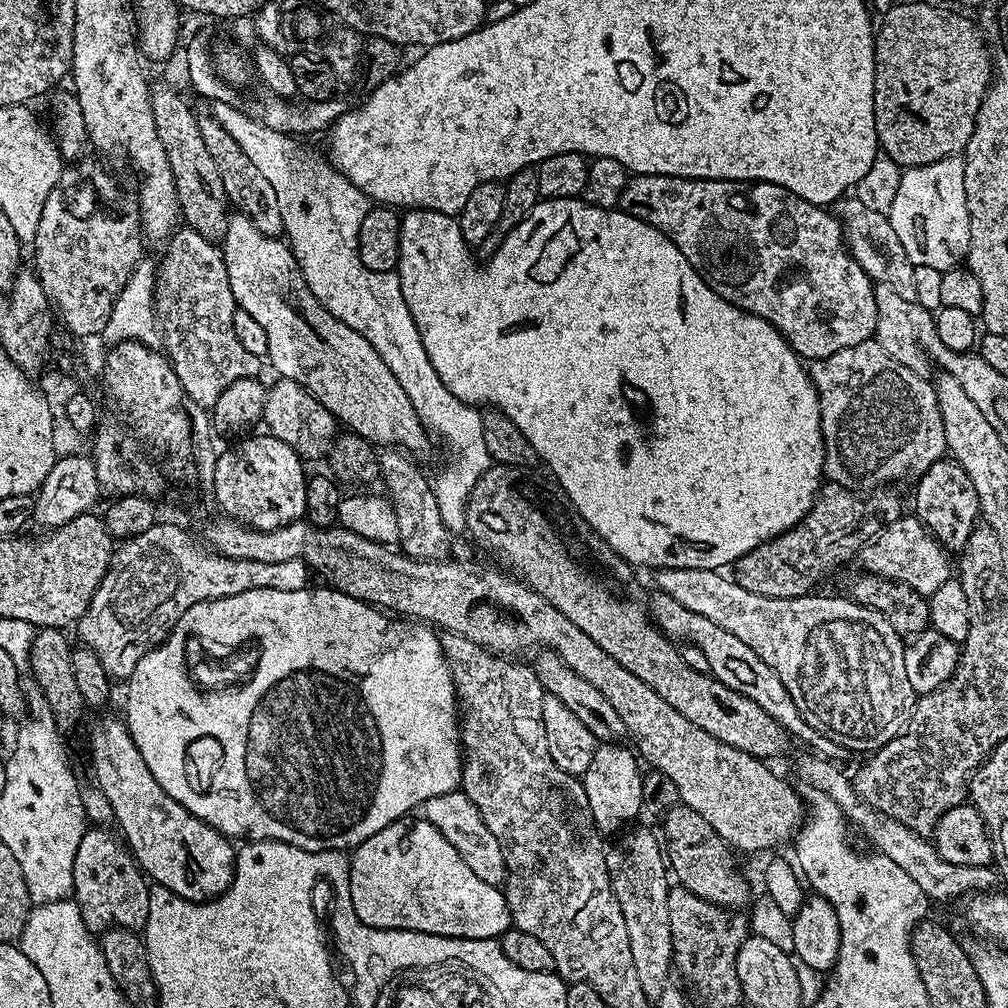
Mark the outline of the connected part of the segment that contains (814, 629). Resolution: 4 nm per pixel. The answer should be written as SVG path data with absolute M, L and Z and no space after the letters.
M662 568L655 573L655 587L659 591L670 594L670 598L674 598L674 602L680 602L682 606L694 610L694 614L702 614L702 618L710 618L710 622L722 626L722 630L730 630L730 634L734 634L734 638L746 642L746 646L750 646L750 650L754 650L754 654L758 654L758 658L762 658L762 662L766 662L766 666L770 666L770 670L774 670L774 674L778 674L778 678L782 678L782 686L786 686L786 690L790 690L790 698L794 702L794 706L798 706L805 722L814 726L814 730L818 730L818 734L830 738L842 750L848 751L849 748L852 752L871 754L907 729L908 721L912 719L912 707L916 705L918 697L906 678L906 666L902 666L904 640L901 633L896 632L894 626L890 626L890 622L886 622L882 613L873 608L868 608L864 604L856 603L847 595L844 595L844 597L809 594L807 596L795 596L789 600L759 596L750 590L742 590L742 586L738 586L735 579L728 577L727 580L724 575L723 571L711 568Z

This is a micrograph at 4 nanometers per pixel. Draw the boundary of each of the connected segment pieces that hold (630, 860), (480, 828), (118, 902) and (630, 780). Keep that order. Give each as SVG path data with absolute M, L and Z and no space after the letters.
M635 828L628 830L633 832L625 831L619 837L621 840L613 848L611 845L607 853L608 873L612 892L618 898L618 906L622 906L622 918L626 918L626 934L630 934L630 954L634 954L634 968L638 970L638 982L641 983L642 990L647 994L649 1001L655 1002L670 982L671 976L668 975L674 972L670 910L668 909L670 872L666 867L666 852L662 847L661 837L657 833L655 836L648 828Z
M457 790L450 794L438 794L438 798L430 798L422 806L422 816L434 825L442 838L446 838L446 842L450 842L450 846L454 846L454 850L458 850L458 854L462 854L462 862L466 862L466 866L470 866L470 870L474 870L474 874L478 874L482 882L500 886L508 879L508 867L504 861L502 846L498 838L490 834L490 826L482 822L478 806L470 802L464 791Z
M92 826L84 833L82 842L78 842L78 854L74 854L74 882L72 896L84 919L88 931L93 934L103 934L112 928L126 928L131 930L143 929L150 914L149 881L132 855L127 843L118 838L117 833L111 832L108 826Z
M620 742L601 743L582 777L592 820L597 829L604 834L616 831L619 833L625 826L631 825L631 820L642 812L642 764L637 753L631 747L628 749L623 748L624 746Z

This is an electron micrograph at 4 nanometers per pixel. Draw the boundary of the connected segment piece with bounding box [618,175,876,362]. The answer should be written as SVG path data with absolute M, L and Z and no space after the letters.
M633 175L628 181L626 190L622 190L619 211L629 212L637 216L639 220L645 220L650 226L654 226L662 234L666 234L682 250L682 254L694 266L694 270L707 282L710 290L714 290L726 302L738 306L743 312L754 314L766 322L770 322L784 336L784 341L796 351L796 355L805 361L824 360L830 354L838 354L838 350L846 350L850 346L858 346L873 339L876 330L876 294L874 281L868 277L858 266L844 243L844 230L839 220L827 207L811 204L798 194L786 190L777 184L771 184L765 180L749 182L747 180L696 180L687 176L637 176Z

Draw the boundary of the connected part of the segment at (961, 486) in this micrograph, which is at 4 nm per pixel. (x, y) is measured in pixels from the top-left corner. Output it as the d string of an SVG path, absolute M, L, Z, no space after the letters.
M951 458L934 461L915 481L916 484L916 519L924 523L925 528L944 545L945 549L963 550L973 528L977 527L981 515L978 494L974 482L962 466Z

